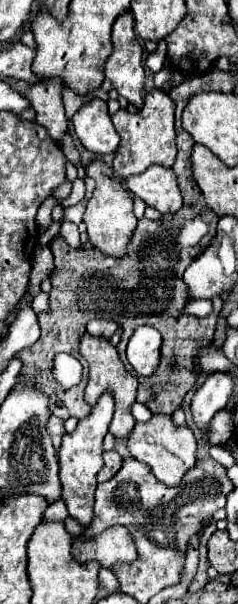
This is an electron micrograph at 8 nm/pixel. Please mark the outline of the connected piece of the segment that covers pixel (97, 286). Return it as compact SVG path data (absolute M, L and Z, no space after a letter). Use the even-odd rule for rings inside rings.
M164 214L160 220L146 220L142 218L132 234L132 240L128 244L128 252L122 256L122 258L114 258L114 256L108 256L104 252L100 252L98 248L72 248L64 238L60 236L54 236L52 238L52 254L54 254L54 270L50 274L50 282L52 282L52 290L48 294L48 302L50 302L50 308L52 312L46 314L46 312L40 312L38 314L38 322L40 322L40 330L42 330L42 336L36 344L32 344L30 348L24 348L16 354L16 358L20 358L24 367L19 373L19 377L28 377L36 380L37 389L44 392L51 399L49 408L50 414L62 418L62 420L68 420L70 416L74 418L84 418L88 412L90 412L90 406L84 402L84 390L88 381L88 363L78 352L78 344L80 344L80 336L84 334L84 328L88 324L88 320L92 318L106 318L106 320L114 320L122 326L124 334L122 334L122 340L120 340L120 358L126 362L126 344L132 336L132 332L140 326L140 324L148 324L148 326L154 326L160 330L162 334L162 376L150 376L150 378L142 378L138 376L138 396L136 400L146 404L154 414L172 414L176 408L180 408L186 392L194 386L196 378L198 378L198 366L196 366L196 358L200 356L198 350L206 348L210 342L212 342L212 336L214 336L214 328L216 328L216 320L218 320L218 312L222 308L222 300L220 298L212 298L212 312L206 316L206 318L198 318L198 316L192 316L192 314L184 314L184 306L186 302L190 300L188 296L188 286L184 284L182 276L184 276L184 270L204 252L204 248L210 244L210 240L214 238L214 222L216 220L208 220L208 224L212 222L212 232L200 242L196 244L194 248L180 248L178 246L178 232L180 232L180 220L178 220L178 214ZM60 352L66 352L66 354L72 354L72 356L78 356L80 364L83 366L82 381L76 388L70 388L63 392L60 387L55 387L55 380L51 373L39 373L39 365L45 366L45 364L39 364L39 360L54 360L56 354Z

